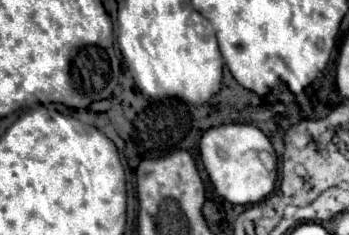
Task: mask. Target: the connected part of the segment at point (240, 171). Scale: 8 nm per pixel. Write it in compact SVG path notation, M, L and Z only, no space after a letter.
M230 123L208 129L200 139L200 157L216 193L234 205L258 203L274 191L276 153L270 139L254 125Z

